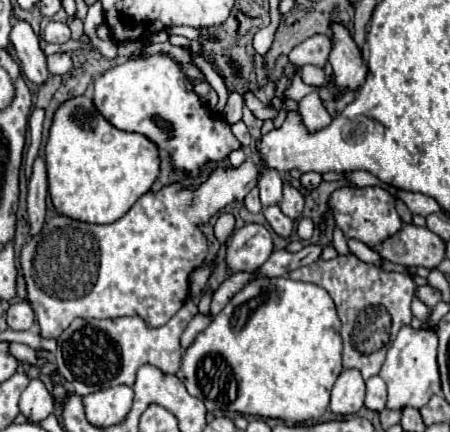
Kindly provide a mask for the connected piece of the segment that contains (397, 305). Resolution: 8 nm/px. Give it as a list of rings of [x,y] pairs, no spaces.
[[[355,254],[339,256],[335,260],[319,260],[319,262],[313,262],[311,266],[291,270],[287,276],[293,278],[293,280],[313,282],[313,284],[325,288],[329,292],[329,296],[333,298],[333,302],[337,306],[337,314],[343,322],[343,330],[341,330],[341,336],[343,336],[343,368],[361,370],[365,380],[379,374],[389,344],[385,344],[383,348],[379,348],[375,352],[359,352],[357,344],[353,342],[353,330],[355,330],[355,324],[357,324],[357,316],[363,310],[367,310],[369,306],[383,306],[389,312],[391,318],[395,316],[397,324],[411,324],[411,318],[413,318],[411,298],[413,298],[415,282],[411,278],[407,278],[405,274],[383,272],[381,268],[377,268],[373,264],[365,264]]]

